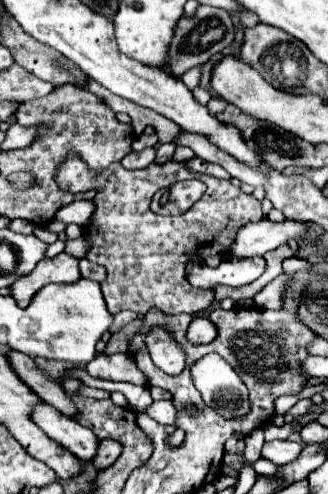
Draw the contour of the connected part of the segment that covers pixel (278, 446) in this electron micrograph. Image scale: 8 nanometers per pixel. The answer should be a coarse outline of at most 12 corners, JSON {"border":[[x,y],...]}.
{"border":[[286,440],[264,443],[261,458],[278,465],[298,459],[300,443]]}

